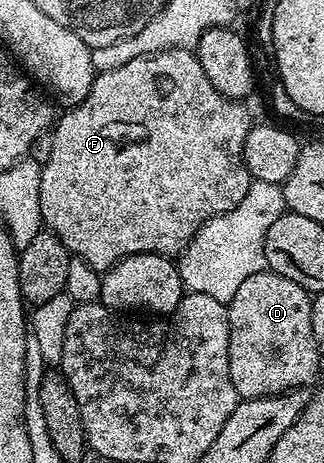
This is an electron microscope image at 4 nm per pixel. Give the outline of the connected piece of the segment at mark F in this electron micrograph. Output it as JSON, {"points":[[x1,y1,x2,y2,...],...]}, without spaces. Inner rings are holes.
{"points":[[168,48,165,52,154,52,152,56,138,56,125,62,125,66,117,66,117,70,98,73,83,101,68,107,68,112,60,120,58,117,53,124,53,151,49,153,49,162,41,165,41,218,46,231,56,235,72,257,89,262,89,266,101,274,133,254,178,257,205,221,233,210,233,206,237,206,237,202,241,202,249,190,252,178,245,166,243,151,249,130,253,127,253,119,247,106,221,94,221,90,209,82,209,74,201,70,198,55,186,48]]}

